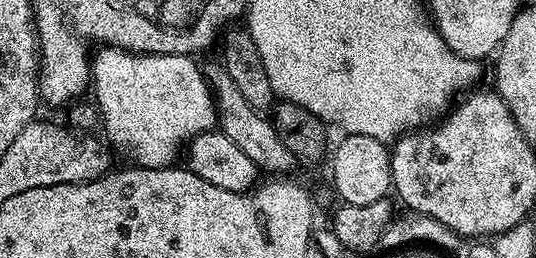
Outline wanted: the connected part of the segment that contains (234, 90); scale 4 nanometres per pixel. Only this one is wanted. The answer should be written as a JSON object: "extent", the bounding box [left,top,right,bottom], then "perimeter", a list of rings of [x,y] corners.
{"extent":[203,62,295,173],"perimeter":[[[220,62],[204,64],[203,67],[205,79],[209,83],[209,90],[213,92],[213,102],[217,105],[217,127],[227,137],[231,137],[231,141],[235,141],[235,145],[239,145],[239,149],[243,149],[243,153],[247,153],[247,157],[251,157],[251,161],[255,161],[255,165],[265,173],[289,173],[295,160],[293,154],[287,149],[287,145],[283,145],[283,141],[279,141],[277,130],[273,128],[272,122],[262,112],[251,109],[251,105],[247,105],[247,100],[240,95],[235,81],[231,81],[231,77],[227,77],[224,67]]]}

